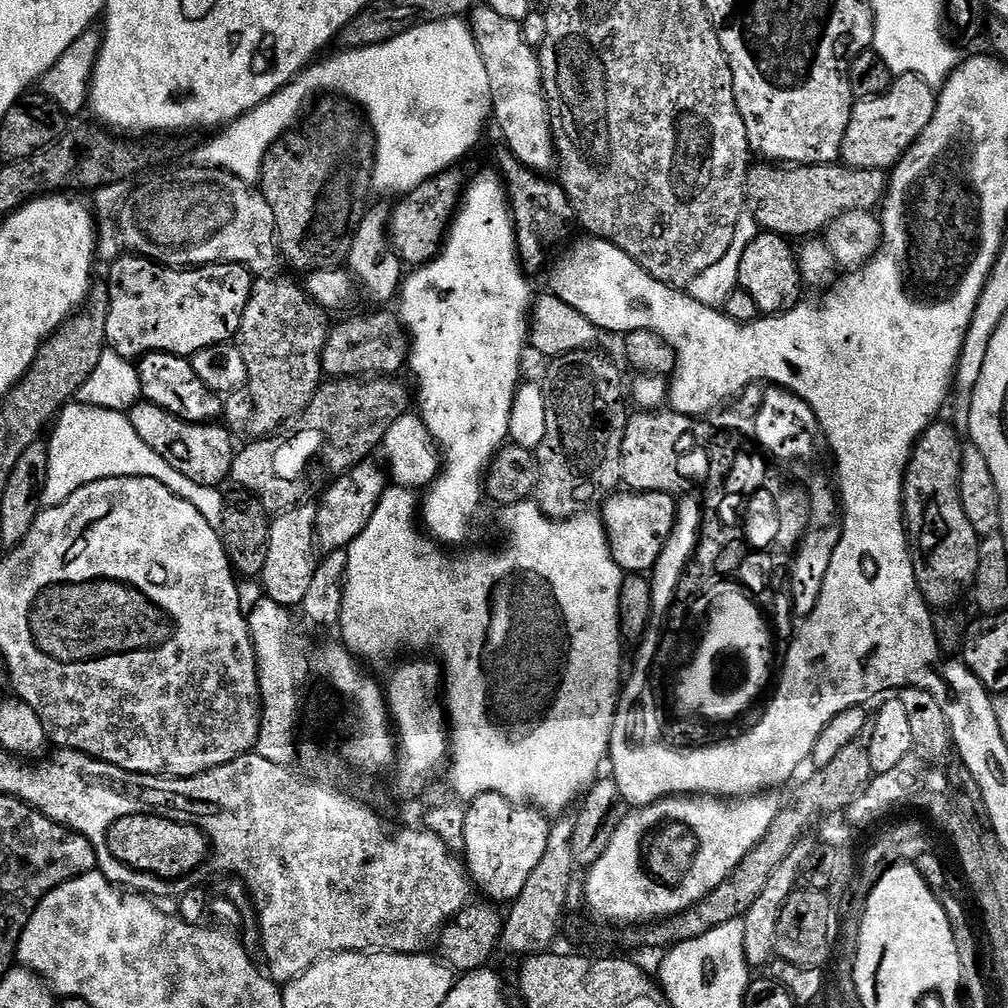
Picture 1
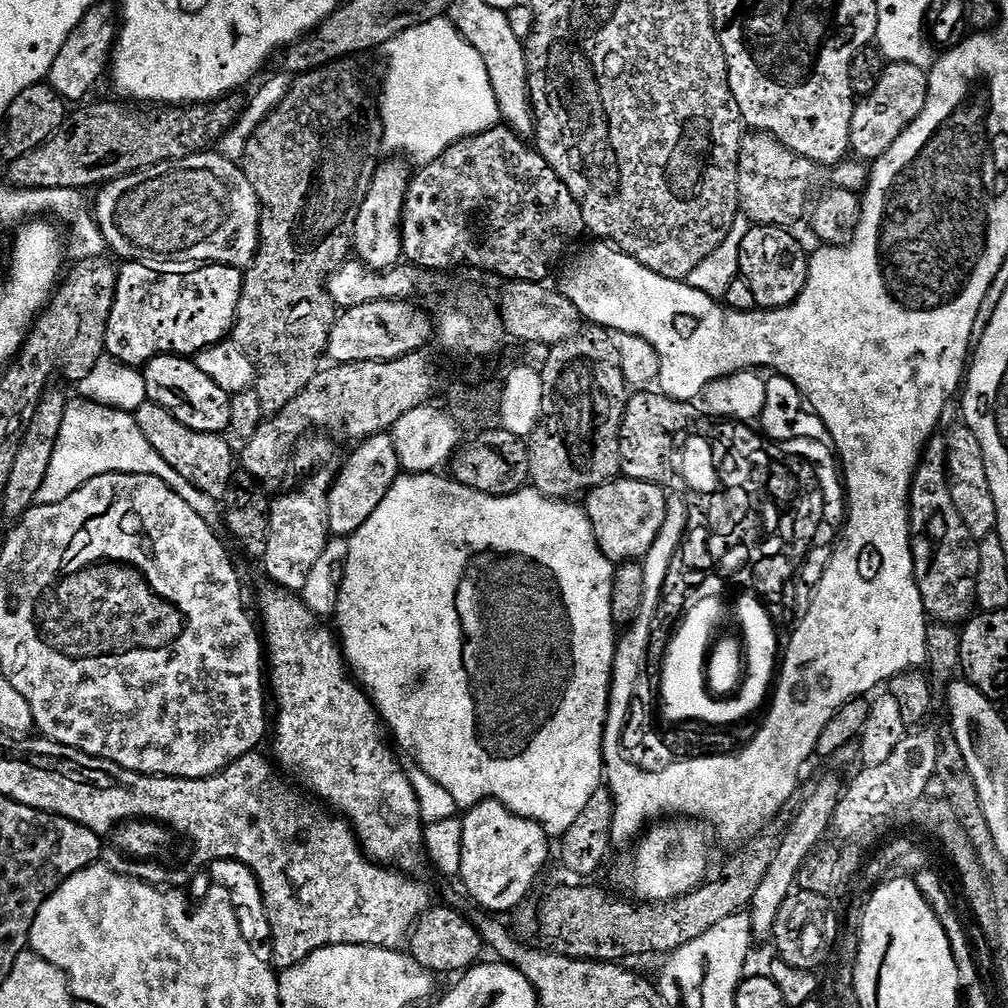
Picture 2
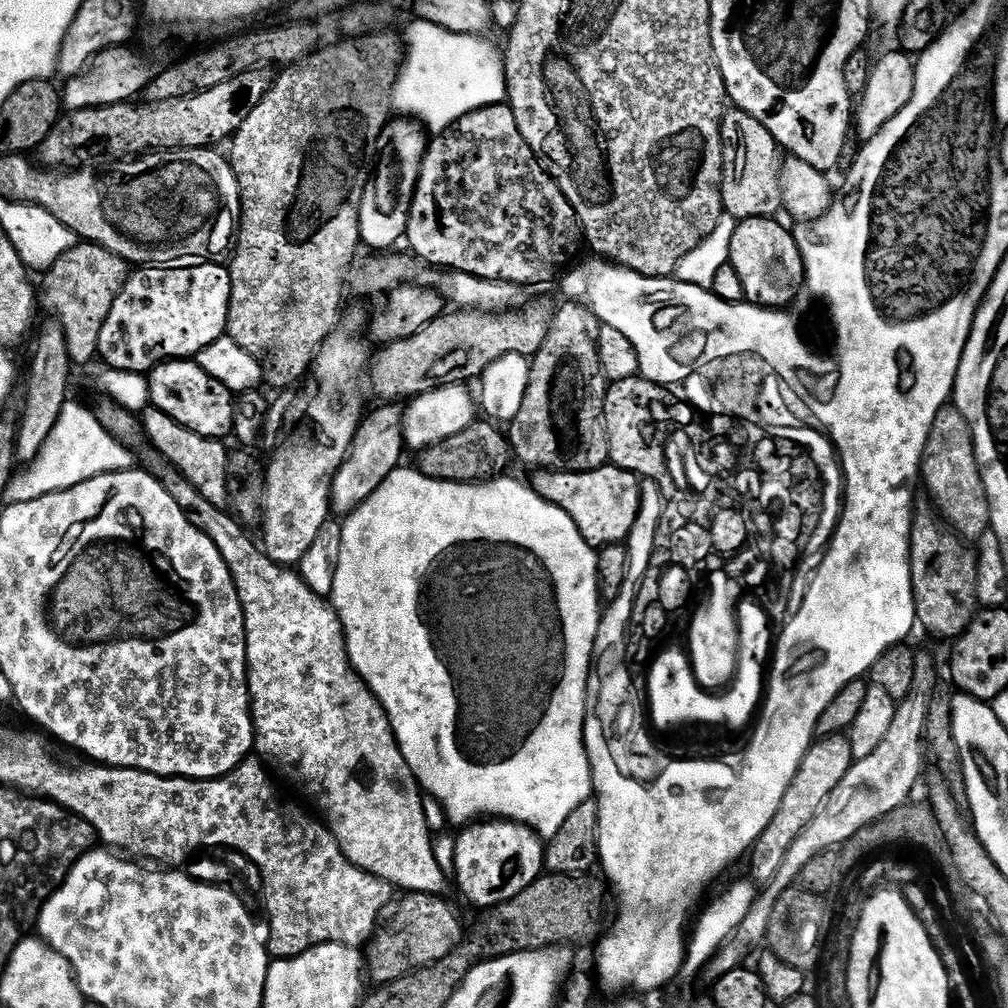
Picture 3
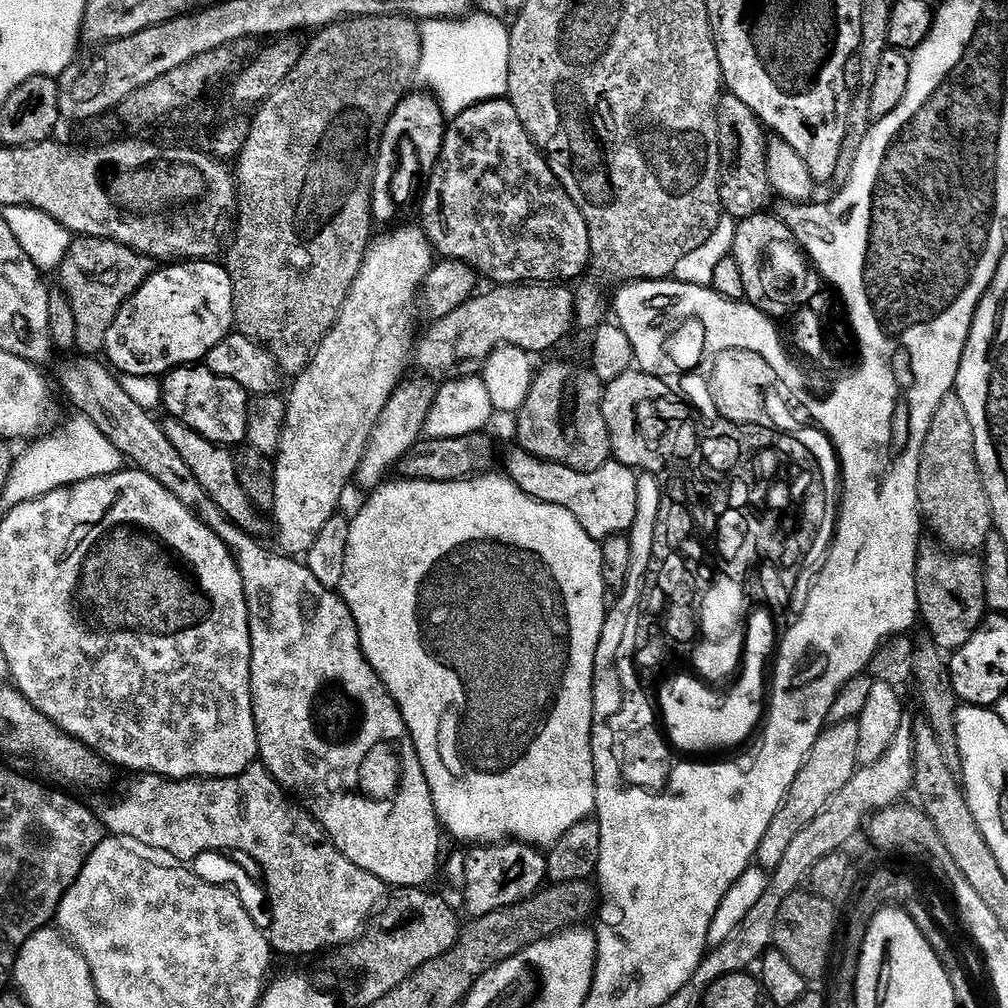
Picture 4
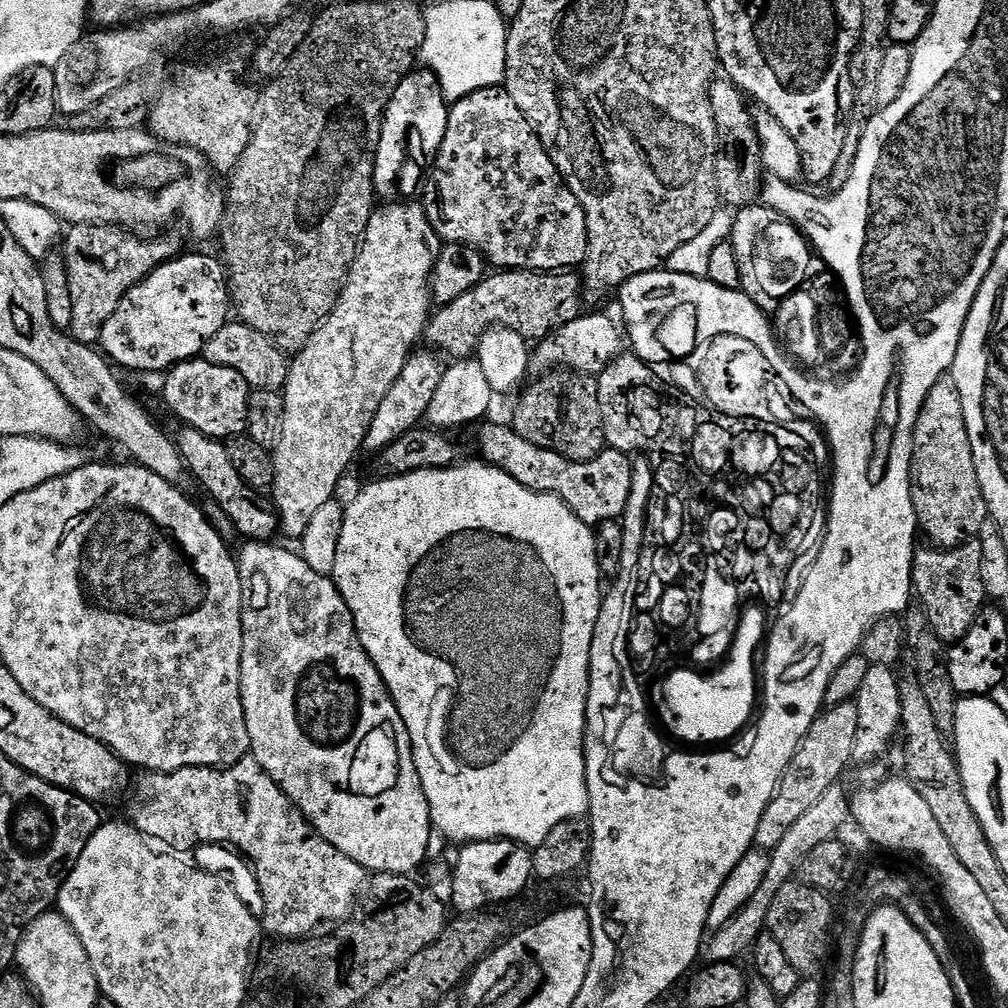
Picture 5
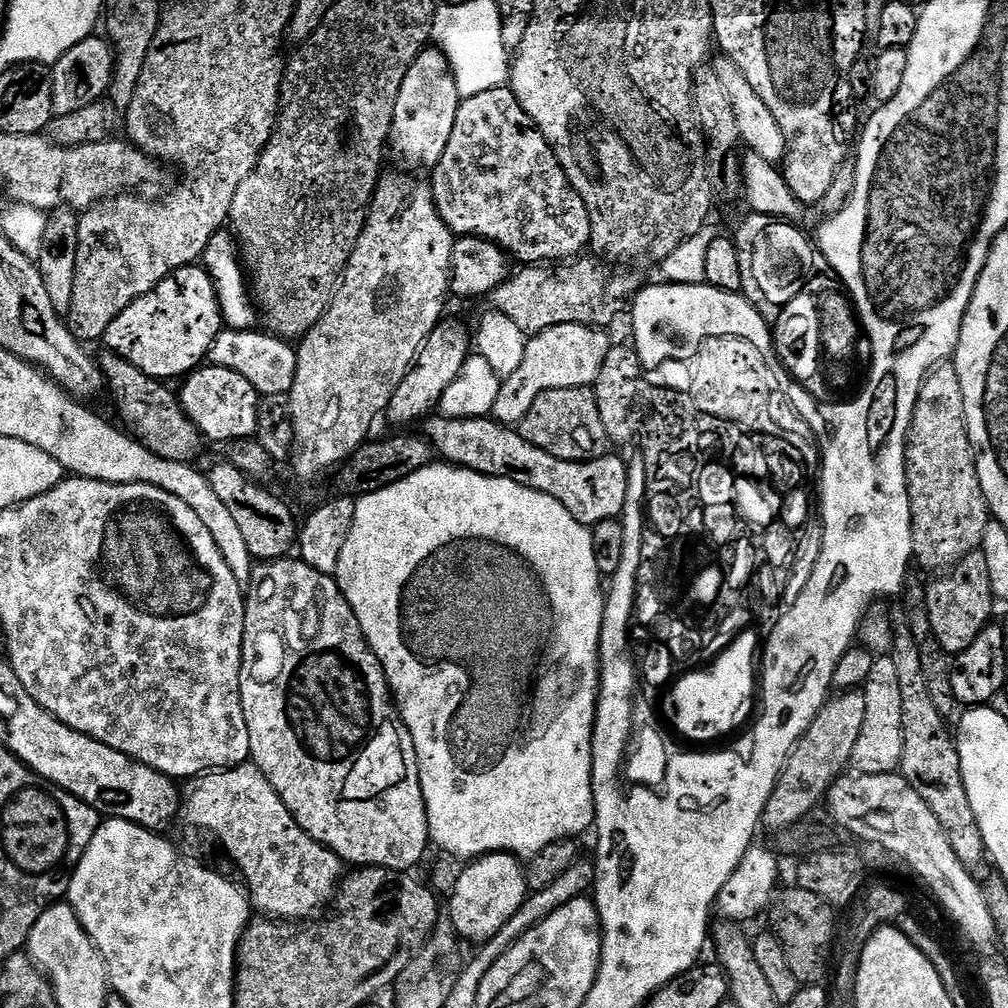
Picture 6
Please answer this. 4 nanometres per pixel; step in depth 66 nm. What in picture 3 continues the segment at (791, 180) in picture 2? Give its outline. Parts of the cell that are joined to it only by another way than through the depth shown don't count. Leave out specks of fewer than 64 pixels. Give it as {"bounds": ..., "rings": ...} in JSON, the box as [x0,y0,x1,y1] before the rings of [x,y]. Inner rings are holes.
{"bounds":[723,116,785,221],"rings":[[[752,116],[748,120],[740,120],[740,124],[744,124],[743,132],[738,134],[740,149],[736,152],[736,161],[733,164],[731,161],[730,171],[723,183],[725,213],[737,221],[759,216],[775,217],[779,209],[785,207],[781,184],[781,146],[770,134],[770,130],[766,130],[766,126],[762,126],[762,122]]]}

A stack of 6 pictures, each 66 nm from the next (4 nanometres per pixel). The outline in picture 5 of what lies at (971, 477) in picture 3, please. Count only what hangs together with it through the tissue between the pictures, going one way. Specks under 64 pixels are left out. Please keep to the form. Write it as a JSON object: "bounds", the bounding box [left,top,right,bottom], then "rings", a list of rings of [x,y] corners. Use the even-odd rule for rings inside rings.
{"bounds":[912,382,990,549],"rings":[[[941,382],[928,395],[917,427],[917,439],[912,500],[916,504],[919,527],[923,535],[925,532],[933,540],[931,543],[937,549],[959,549],[959,544],[975,541],[985,531],[990,517],[974,466],[970,434],[962,414],[962,398],[956,392],[955,383]]]}

